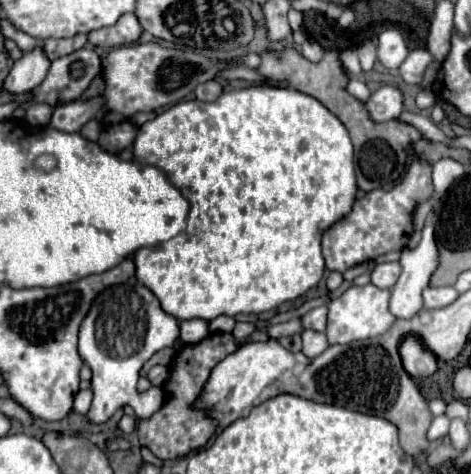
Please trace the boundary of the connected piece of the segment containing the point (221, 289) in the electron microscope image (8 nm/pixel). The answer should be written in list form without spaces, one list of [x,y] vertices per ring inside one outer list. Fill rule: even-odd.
[[[251,86],[251,88],[223,92],[219,96],[219,100],[211,102],[211,104],[203,104],[199,100],[179,102],[179,104],[171,106],[169,110],[157,114],[153,120],[145,122],[139,128],[137,138],[133,142],[133,154],[135,154],[135,160],[139,160],[143,164],[155,166],[155,162],[157,162],[157,168],[161,168],[167,174],[167,178],[181,190],[181,194],[191,204],[191,210],[187,216],[187,226],[181,234],[167,240],[165,244],[159,244],[153,248],[139,248],[133,256],[137,280],[141,284],[145,284],[159,298],[161,308],[177,320],[201,318],[201,320],[209,322],[221,314],[227,314],[227,316],[261,314],[261,312],[277,308],[279,304],[283,304],[287,300],[295,300],[301,294],[305,294],[309,288],[313,288],[321,280],[323,270],[325,270],[325,262],[321,256],[321,234],[329,226],[333,226],[333,222],[337,222],[337,218],[341,218],[341,214],[347,214],[353,208],[355,192],[357,192],[355,164],[353,164],[355,154],[353,154],[353,144],[351,144],[351,138],[349,138],[345,126],[341,124],[341,120],[335,114],[331,114],[325,106],[321,106],[321,102],[317,102],[315,98],[309,98],[307,94],[301,94],[299,90],[293,90],[293,88]],[[197,208],[199,208],[199,214],[201,214],[201,208],[207,208],[207,214],[203,214],[205,218],[199,220],[199,224],[201,224],[199,226],[199,232],[201,232],[199,242],[195,242],[195,218],[197,218],[195,212],[197,212]]]

